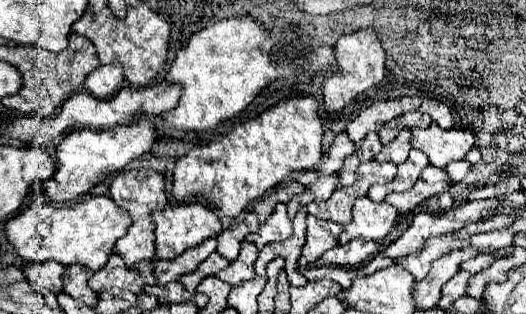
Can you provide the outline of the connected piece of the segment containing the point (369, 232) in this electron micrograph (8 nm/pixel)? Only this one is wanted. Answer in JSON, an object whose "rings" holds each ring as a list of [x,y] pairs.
{"rings":[[[368,196],[358,198],[352,210],[352,222],[344,226],[340,244],[346,244],[354,238],[380,242],[395,226],[397,210],[386,202],[372,202]]]}

